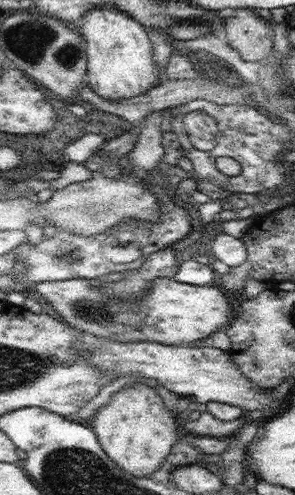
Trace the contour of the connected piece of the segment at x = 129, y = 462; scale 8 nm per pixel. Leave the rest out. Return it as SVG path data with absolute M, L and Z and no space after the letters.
M144 383L134 384L121 388L112 395L110 402L100 407L92 416L92 427L100 446L104 452L128 474L134 474L138 478L148 477L154 474L164 462L164 458L170 454L174 443L178 440L178 416L166 407L155 388Z

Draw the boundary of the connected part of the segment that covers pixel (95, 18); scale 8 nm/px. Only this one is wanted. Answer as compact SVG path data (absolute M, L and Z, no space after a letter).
M101 7L88 12L80 23L80 34L86 40L86 82L106 100L126 100L142 96L159 83L160 70L154 59L153 42L146 29L116 8Z

